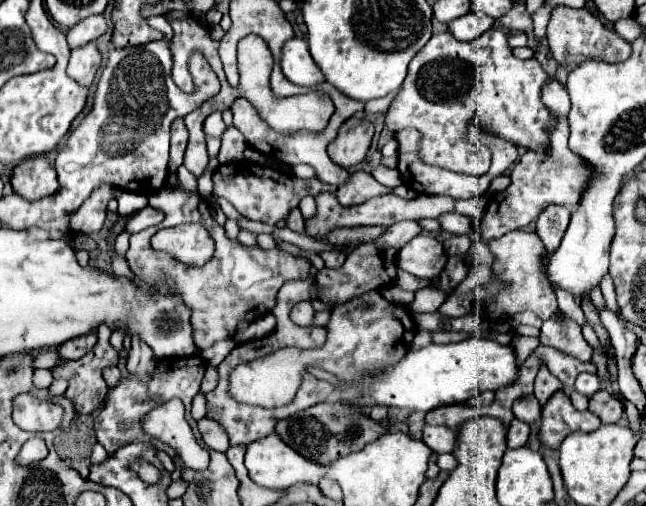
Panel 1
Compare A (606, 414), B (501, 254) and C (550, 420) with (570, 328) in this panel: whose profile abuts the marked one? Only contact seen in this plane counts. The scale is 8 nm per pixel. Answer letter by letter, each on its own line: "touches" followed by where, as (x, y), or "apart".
A: apart
B: touches (550, 316)
C: apart

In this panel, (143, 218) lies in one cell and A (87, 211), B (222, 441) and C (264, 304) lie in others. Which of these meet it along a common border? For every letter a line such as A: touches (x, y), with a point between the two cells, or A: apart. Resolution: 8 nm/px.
A: apart
B: apart
C: touches (143, 229)

